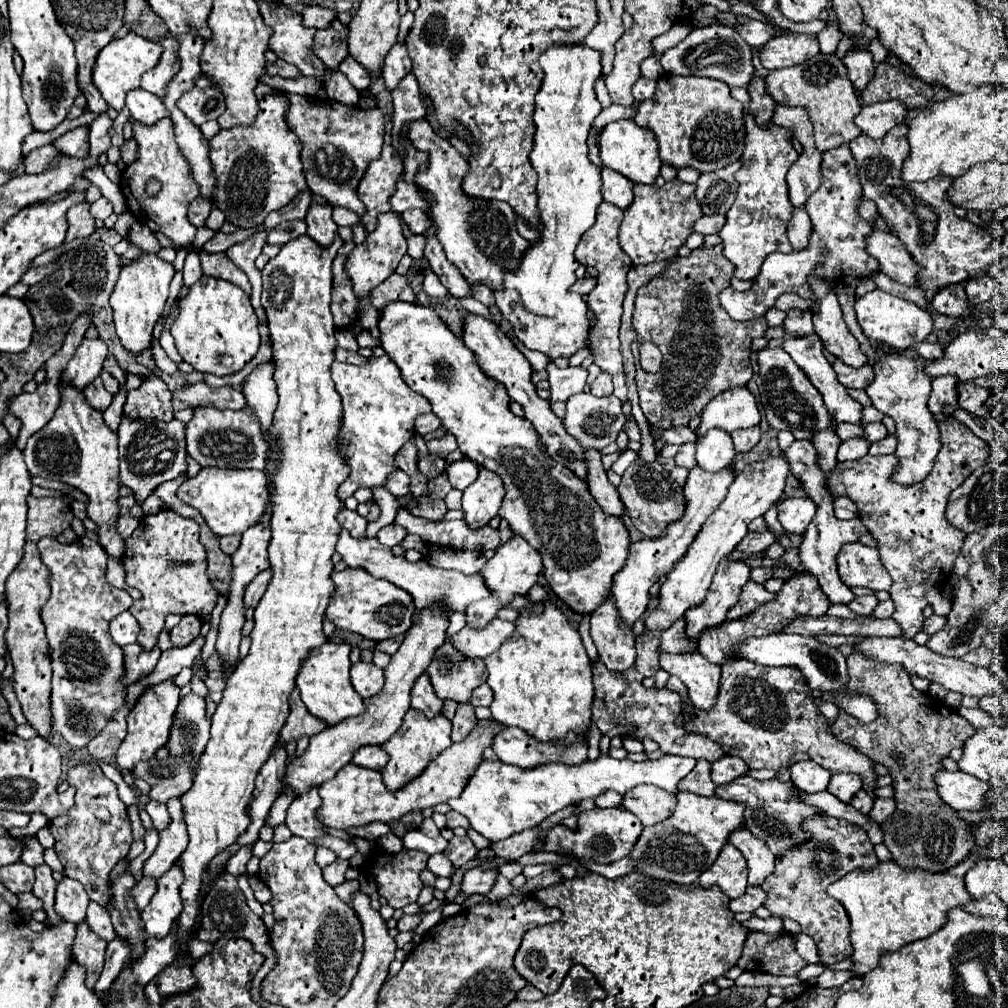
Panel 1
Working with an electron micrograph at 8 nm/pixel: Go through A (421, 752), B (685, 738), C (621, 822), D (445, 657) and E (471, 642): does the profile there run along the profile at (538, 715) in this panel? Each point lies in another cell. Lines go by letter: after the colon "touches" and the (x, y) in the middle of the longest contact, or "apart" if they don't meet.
A: apart
B: touches (594, 691)
C: apart
D: touches (486, 670)
E: touches (503, 642)

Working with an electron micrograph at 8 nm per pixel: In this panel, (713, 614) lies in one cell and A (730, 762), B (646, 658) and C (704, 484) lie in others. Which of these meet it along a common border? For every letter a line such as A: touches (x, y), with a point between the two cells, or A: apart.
A: apart
B: apart
C: apart

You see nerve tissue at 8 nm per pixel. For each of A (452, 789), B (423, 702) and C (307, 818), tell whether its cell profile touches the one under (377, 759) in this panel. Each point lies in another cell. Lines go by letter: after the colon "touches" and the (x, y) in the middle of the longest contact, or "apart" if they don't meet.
A: touches (365, 767)
B: apart
C: apart

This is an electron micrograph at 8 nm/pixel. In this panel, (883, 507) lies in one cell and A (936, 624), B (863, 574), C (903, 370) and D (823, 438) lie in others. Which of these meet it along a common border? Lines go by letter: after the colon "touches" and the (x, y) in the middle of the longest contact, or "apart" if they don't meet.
A: touches (940, 615)
B: touches (885, 568)
C: touches (928, 473)
D: touches (831, 469)

